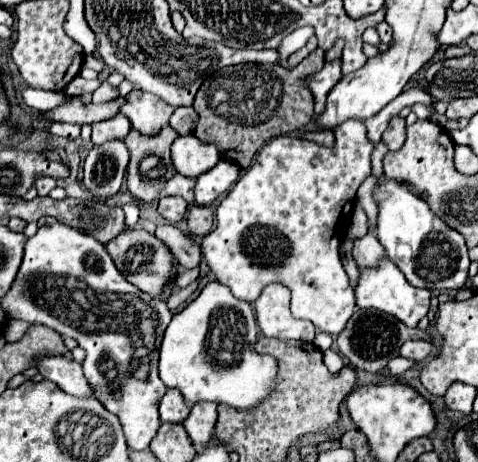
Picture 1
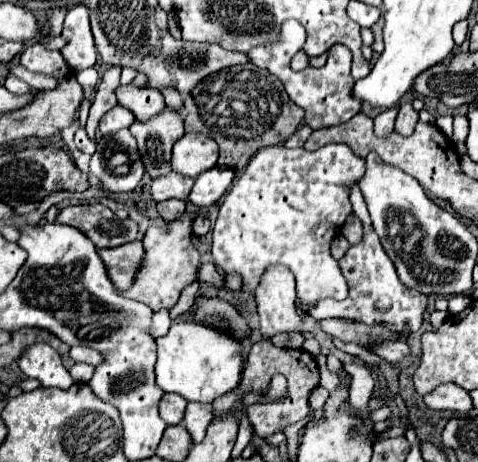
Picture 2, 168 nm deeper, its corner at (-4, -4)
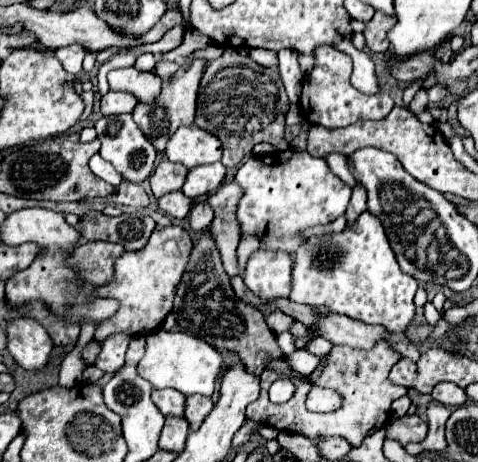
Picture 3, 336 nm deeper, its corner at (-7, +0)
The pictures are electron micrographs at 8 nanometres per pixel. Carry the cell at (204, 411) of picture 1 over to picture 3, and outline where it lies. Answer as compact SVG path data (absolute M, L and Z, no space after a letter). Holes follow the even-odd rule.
M191 395L187 397L187 403L185 403L185 419L189 421L189 427L191 431L197 431L205 419L205 415L211 413L211 407L213 407L213 401L205 395Z

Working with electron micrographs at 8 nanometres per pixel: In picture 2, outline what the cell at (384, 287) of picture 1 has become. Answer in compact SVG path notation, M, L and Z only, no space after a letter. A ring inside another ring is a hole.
M358 185L350 187L350 203L354 213L360 217L362 225L364 225L364 235L362 241L356 245L350 245L350 249L344 253L344 257L338 261L340 263L340 271L348 281L350 293L344 301L336 301L336 299L320 299L314 305L302 307L300 299L296 299L296 309L304 309L308 311L310 317L314 319L328 319L328 317L342 317L342 319L352 319L352 321L360 321L368 327L372 325L386 325L390 331L398 333L398 335L408 335L412 331L418 331L422 325L422 315L426 311L426 295L420 295L420 291L416 289L408 289L400 283L398 275L396 275L396 267L392 267L392 261L388 259L388 255L384 255L384 247L380 245L380 239L376 235L376 231L372 231L372 221L364 203L364 197L358 189Z

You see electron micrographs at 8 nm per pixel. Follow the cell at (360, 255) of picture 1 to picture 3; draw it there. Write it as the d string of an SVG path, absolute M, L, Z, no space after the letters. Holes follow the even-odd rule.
M357 185L353 189L353 195L351 195L351 201L349 201L349 207L347 207L347 223L355 223L355 219L367 209L367 193L361 185Z

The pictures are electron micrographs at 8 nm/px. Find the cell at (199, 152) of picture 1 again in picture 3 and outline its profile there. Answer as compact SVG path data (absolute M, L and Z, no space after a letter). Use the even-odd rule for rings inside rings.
M179 127L167 143L167 159L183 163L187 169L209 165L221 159L221 143L199 127Z

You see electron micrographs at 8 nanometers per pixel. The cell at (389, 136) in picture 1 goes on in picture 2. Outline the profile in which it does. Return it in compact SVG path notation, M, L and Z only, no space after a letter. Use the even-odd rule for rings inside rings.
M402 103L394 129L396 129L400 135L410 135L410 133L414 131L414 125L416 125L416 123L418 123L418 111L414 111L412 103Z

